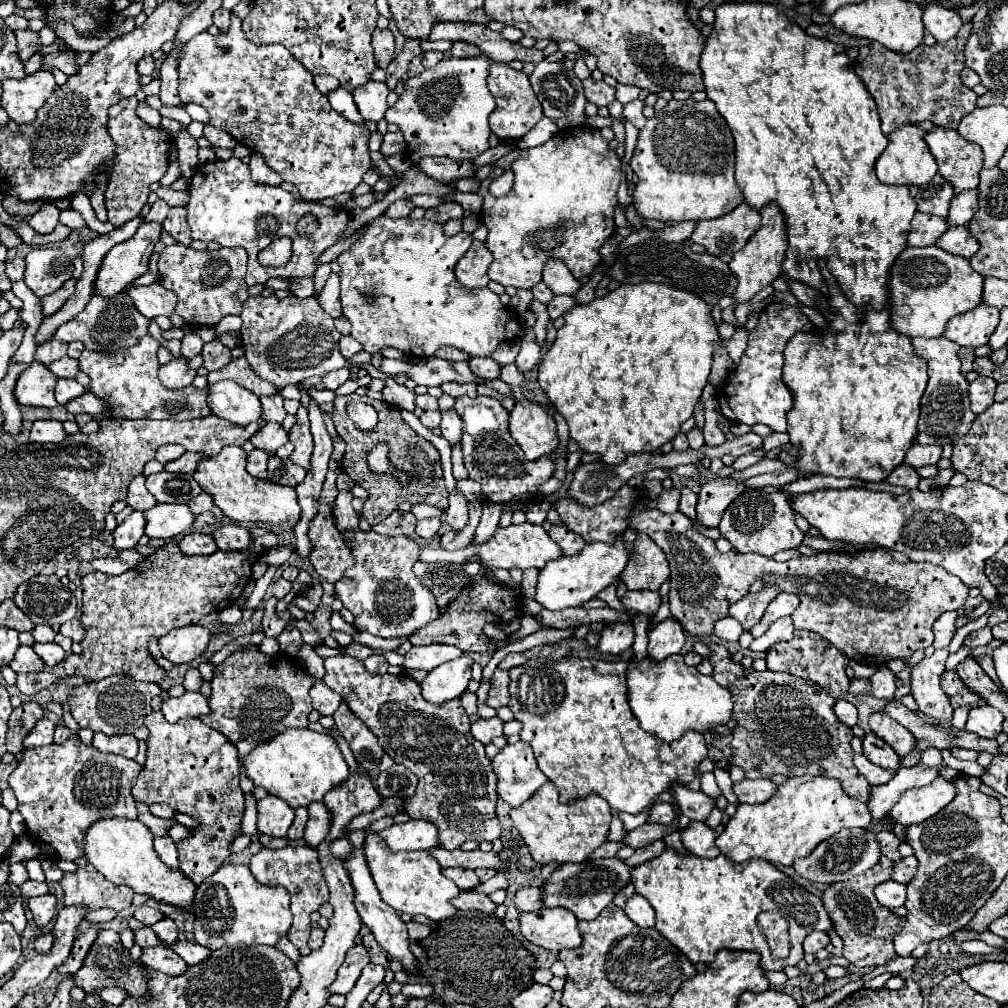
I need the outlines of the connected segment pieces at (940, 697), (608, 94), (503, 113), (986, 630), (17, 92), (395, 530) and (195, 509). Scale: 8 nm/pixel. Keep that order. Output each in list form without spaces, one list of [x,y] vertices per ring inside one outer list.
[[[939,649],[931,657],[923,657],[911,669],[911,687],[919,711],[935,719],[949,719],[953,715],[953,707],[949,705],[949,699],[939,685],[939,679],[945,671],[947,657],[949,651]]]
[[[589,77],[583,81],[583,89],[585,89],[587,101],[591,101],[599,107],[607,107],[615,99],[615,89],[609,87],[605,81],[595,81]]]
[[[493,63],[487,83],[489,83],[489,91],[491,91],[491,95],[495,97],[495,103],[497,103],[495,111],[489,117],[489,125],[491,125],[491,131],[499,139],[505,139],[505,137],[519,139],[525,133],[529,133],[535,127],[535,123],[539,123],[543,119],[541,103],[531,89],[529,75],[525,75],[523,71],[515,71],[513,67],[509,67],[505,63]]]
[[[983,627],[983,629],[977,629],[977,631],[969,633],[963,645],[971,647],[971,649],[973,649],[973,647],[983,647],[983,645],[987,645],[991,639],[993,639],[993,635],[991,635],[991,627]]]
[[[41,69],[19,81],[5,79],[1,83],[1,105],[13,121],[31,123],[35,119],[37,109],[51,97],[55,85],[57,83],[49,69]]]
[[[393,511],[385,521],[373,525],[371,529],[379,535],[413,535],[415,531],[415,523],[417,519],[413,517],[413,513],[399,513]]]
[[[203,493],[203,495],[197,495],[195,499],[191,499],[191,503],[187,503],[187,505],[189,505],[189,509],[191,509],[193,515],[199,515],[199,513],[211,511],[211,507],[213,507],[213,499],[211,499],[211,495]]]

